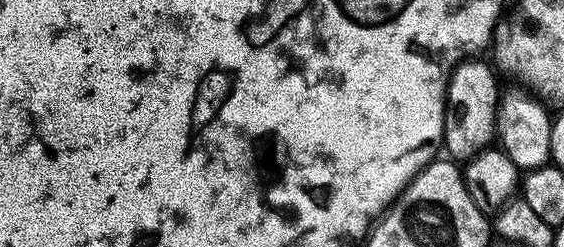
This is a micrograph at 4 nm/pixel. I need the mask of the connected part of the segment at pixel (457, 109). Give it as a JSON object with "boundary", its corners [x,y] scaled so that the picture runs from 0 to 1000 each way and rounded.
{"boundary":[[[828,239],[810,263],[798,300],[798,352],[791,364],[791,494],[784,567],[789,615],[798,615],[793,623],[812,660],[824,660],[871,599],[883,534],[887,372],[883,328],[876,316],[878,283],[848,243],[855,239]]]}

